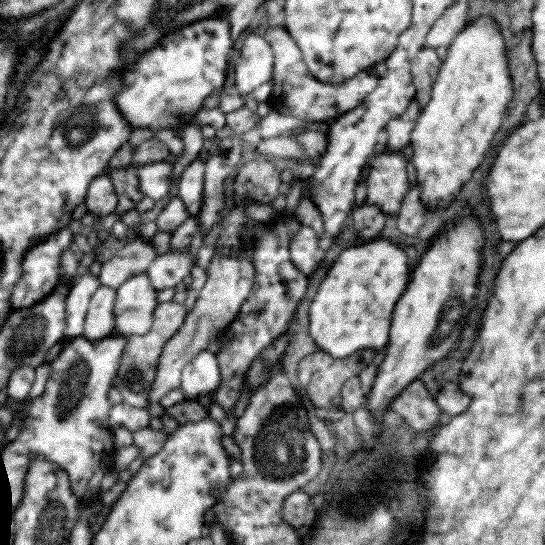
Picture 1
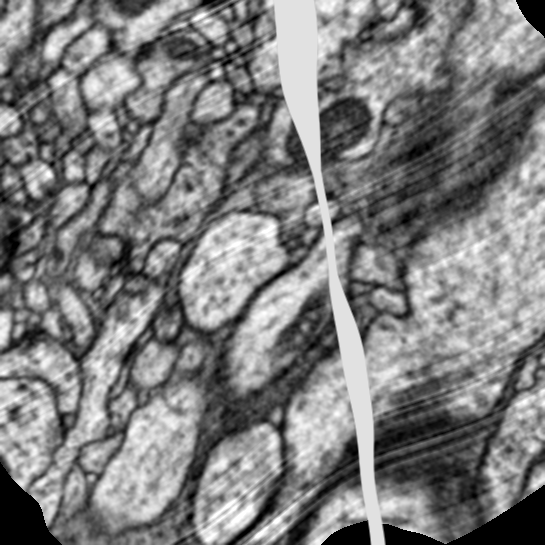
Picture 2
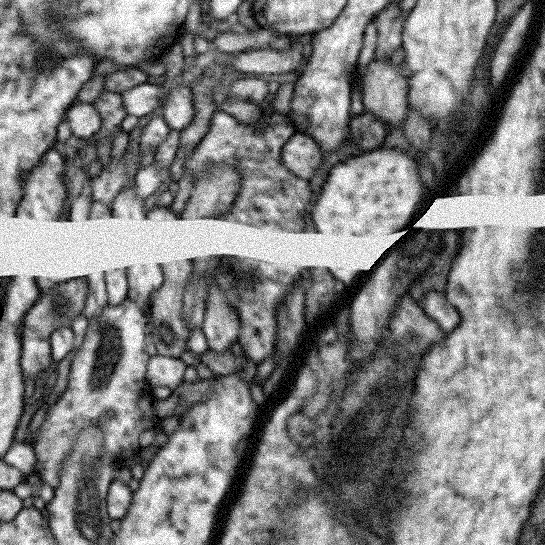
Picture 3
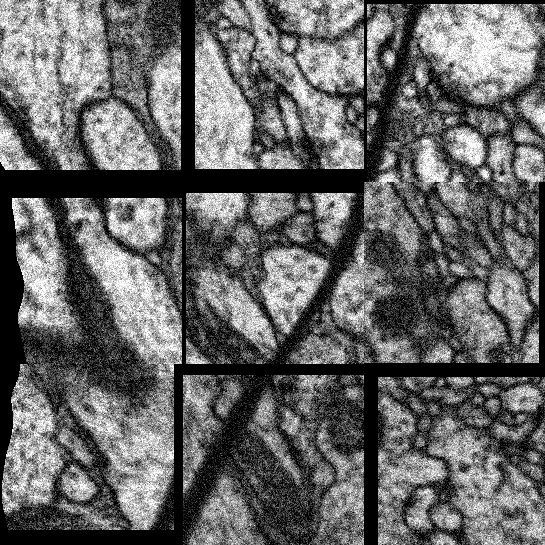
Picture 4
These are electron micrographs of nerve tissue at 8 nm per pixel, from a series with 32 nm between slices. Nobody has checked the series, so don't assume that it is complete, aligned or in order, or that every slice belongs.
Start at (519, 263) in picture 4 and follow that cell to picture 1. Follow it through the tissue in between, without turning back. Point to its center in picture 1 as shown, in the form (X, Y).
(134, 258)

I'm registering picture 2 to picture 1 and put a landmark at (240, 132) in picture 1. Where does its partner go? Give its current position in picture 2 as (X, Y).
(44, 287)

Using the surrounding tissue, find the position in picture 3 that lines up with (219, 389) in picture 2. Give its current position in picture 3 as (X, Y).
(462, 122)

